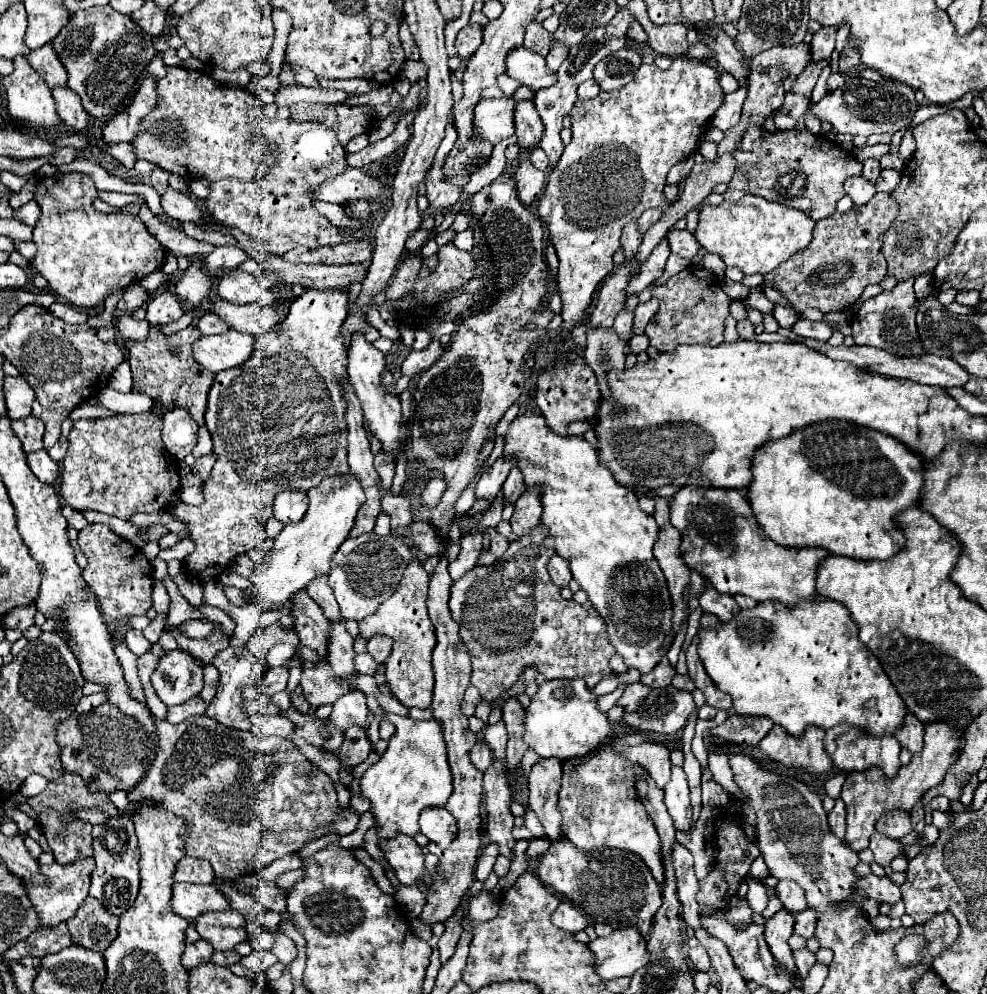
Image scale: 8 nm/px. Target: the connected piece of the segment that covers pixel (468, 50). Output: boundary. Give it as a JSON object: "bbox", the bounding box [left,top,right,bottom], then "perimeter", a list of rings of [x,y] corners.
{"bbox":[455,23,483,59],"perimeter":[[[469,23],[467,27],[463,27],[459,31],[455,47],[457,47],[461,59],[469,59],[475,53],[475,49],[481,45],[481,33],[483,33],[483,29],[473,23]]]}

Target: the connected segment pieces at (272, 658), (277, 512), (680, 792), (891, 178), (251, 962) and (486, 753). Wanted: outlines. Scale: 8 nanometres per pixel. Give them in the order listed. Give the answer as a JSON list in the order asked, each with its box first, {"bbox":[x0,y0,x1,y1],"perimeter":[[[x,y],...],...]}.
[{"bbox":[269,645,293,667],"perimeter":[[[275,645],[271,651],[269,651],[269,665],[271,667],[279,667],[279,665],[287,665],[289,659],[293,657],[293,647],[287,647],[287,645]]]},{"bbox":[273,491,307,523],"perimeter":[[[283,491],[275,497],[273,515],[281,523],[297,523],[307,511],[307,493],[305,491]]]},{"bbox":[665,767,691,833],"perimeter":[[[683,767],[671,769],[671,781],[665,785],[665,805],[669,815],[673,817],[675,829],[689,833],[691,829],[691,799],[689,799],[689,785]]]},{"bbox":[877,169,901,191],"perimeter":[[[883,169],[879,179],[877,179],[877,191],[893,191],[897,185],[899,185],[899,179],[901,179],[901,173],[895,171],[895,169]]]},{"bbox":[241,951,277,973],"perimeter":[[[251,951],[251,955],[247,957],[241,957],[241,965],[249,967],[251,971],[257,971],[257,973],[265,973],[277,959],[269,953],[269,951]]]},{"bbox":[469,741,493,771],"perimeter":[[[477,741],[477,743],[473,745],[473,749],[469,751],[469,759],[471,759],[471,763],[473,763],[479,771],[485,771],[485,769],[491,765],[493,755],[491,755],[491,749],[487,747],[485,741]]]}]

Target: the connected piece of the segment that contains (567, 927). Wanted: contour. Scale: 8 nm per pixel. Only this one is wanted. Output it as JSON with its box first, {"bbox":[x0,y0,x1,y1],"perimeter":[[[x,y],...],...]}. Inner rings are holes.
{"bbox":[551,901,589,933],"perimeter":[[[563,901],[555,913],[551,915],[551,921],[555,927],[563,929],[563,931],[569,931],[569,933],[577,933],[577,931],[583,931],[589,921],[585,919],[585,915],[571,903],[571,901]]]}

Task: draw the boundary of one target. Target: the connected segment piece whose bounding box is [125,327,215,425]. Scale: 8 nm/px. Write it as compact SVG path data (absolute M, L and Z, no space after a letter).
M151 327L149 339L145 343L127 341L125 347L129 349L129 363L133 371L133 391L149 395L159 407L175 409L175 407L189 407L193 419L203 425L203 415L207 407L207 393L213 383L213 373L201 367L193 359L193 343L201 337L197 327L185 327L171 337L165 337L159 327Z

